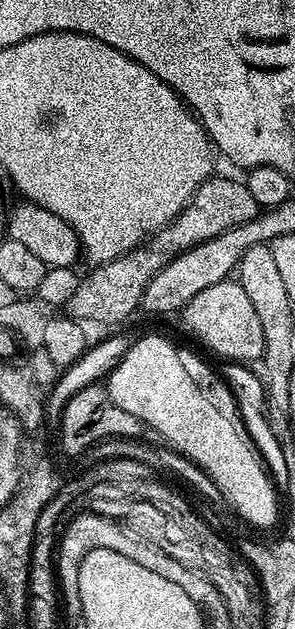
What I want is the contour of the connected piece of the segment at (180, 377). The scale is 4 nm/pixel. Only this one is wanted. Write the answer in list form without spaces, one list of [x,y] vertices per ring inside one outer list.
[[[143,337],[111,370],[105,381],[111,401],[137,415],[137,419],[151,421],[152,434],[167,433],[179,449],[187,449],[195,461],[203,461],[211,469],[211,477],[219,481],[219,489],[243,509],[244,522],[267,529],[279,517],[279,497],[267,466],[255,450],[255,439],[249,435],[239,406],[230,395],[223,395],[219,402],[210,401],[187,370],[179,349],[163,337]]]

